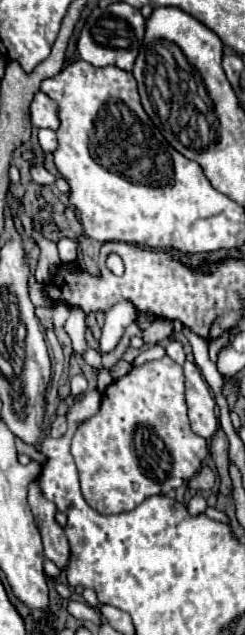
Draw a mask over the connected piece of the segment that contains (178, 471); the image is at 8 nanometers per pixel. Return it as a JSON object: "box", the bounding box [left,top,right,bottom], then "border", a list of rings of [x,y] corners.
{"box":[72,356,208,514],"border":[[[170,356],[154,362],[146,362],[140,368],[130,370],[120,380],[112,382],[104,396],[102,408],[96,416],[86,420],[74,434],[72,456],[80,472],[80,486],[84,500],[100,514],[130,512],[146,498],[156,494],[168,494],[188,482],[208,456],[208,442],[196,436],[190,428],[184,402],[184,372]]]}

